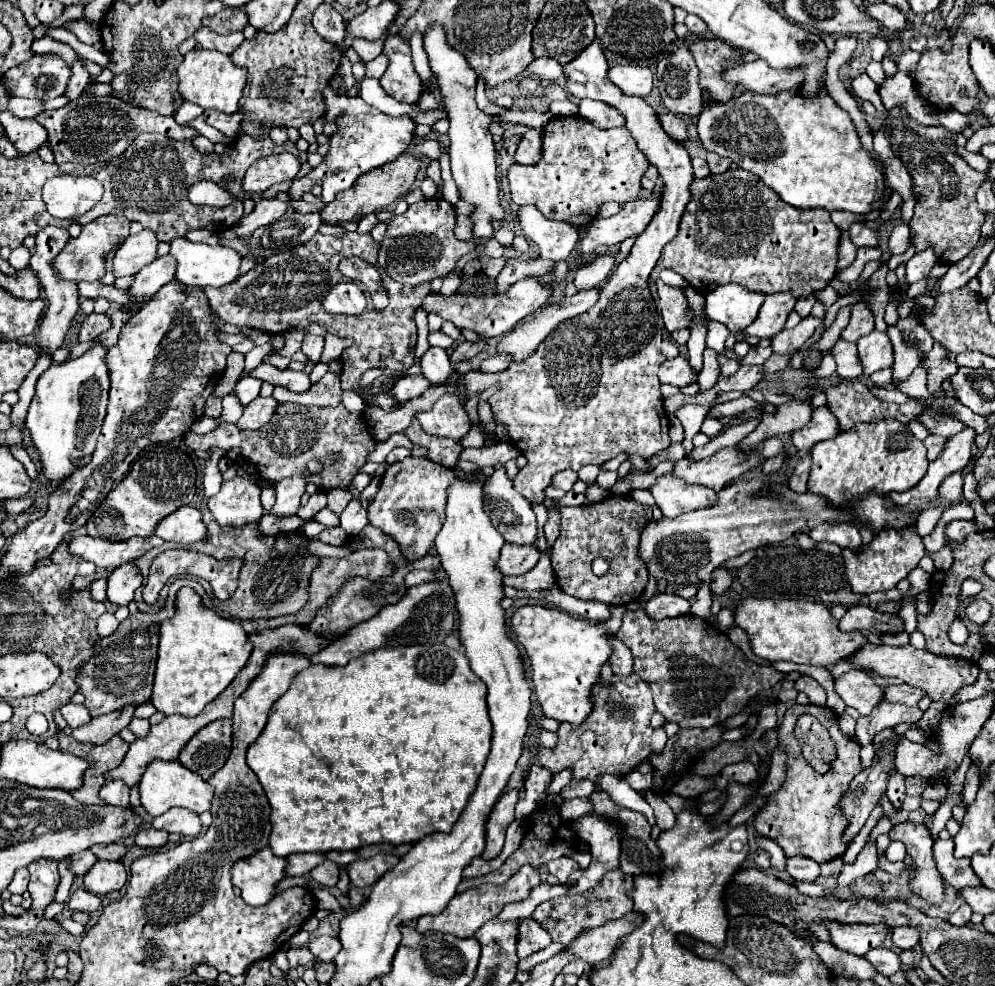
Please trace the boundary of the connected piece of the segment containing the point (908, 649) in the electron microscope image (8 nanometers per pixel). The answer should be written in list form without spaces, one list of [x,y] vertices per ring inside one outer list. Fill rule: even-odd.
[[[867,643],[867,647],[861,647],[859,651],[855,651],[855,655],[851,659],[843,659],[845,663],[857,665],[865,671],[873,671],[877,675],[883,677],[897,677],[907,685],[919,687],[925,693],[929,693],[931,701],[939,701],[949,705],[949,701],[955,697],[955,693],[969,685],[975,683],[977,675],[979,675],[979,665],[973,661],[965,661],[965,659],[955,659],[955,657],[941,657],[941,655],[933,655],[929,651],[919,651],[913,645],[905,645],[905,647],[891,647],[891,645],[873,645]]]

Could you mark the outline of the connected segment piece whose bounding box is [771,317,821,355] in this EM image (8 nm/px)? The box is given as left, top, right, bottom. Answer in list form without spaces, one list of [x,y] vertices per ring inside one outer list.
[[[805,317],[805,319],[801,319],[801,323],[797,327],[783,329],[779,335],[775,335],[771,339],[773,353],[779,353],[779,355],[791,355],[791,353],[795,353],[799,347],[803,347],[803,343],[807,343],[807,339],[813,335],[813,331],[819,325],[821,325],[821,319]]]

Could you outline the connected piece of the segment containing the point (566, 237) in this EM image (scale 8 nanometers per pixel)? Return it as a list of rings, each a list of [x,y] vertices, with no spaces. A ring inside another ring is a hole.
[[[533,205],[520,207],[518,222],[528,240],[537,240],[539,256],[542,258],[551,261],[567,259],[577,245],[579,231],[575,225],[549,220]]]

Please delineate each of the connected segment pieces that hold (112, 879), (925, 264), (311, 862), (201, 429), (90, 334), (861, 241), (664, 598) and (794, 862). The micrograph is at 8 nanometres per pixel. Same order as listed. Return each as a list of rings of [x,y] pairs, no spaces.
[[[97,861],[83,877],[85,889],[95,895],[107,895],[121,889],[127,881],[127,873],[121,861]]]
[[[925,249],[925,251],[921,251],[921,253],[915,253],[915,255],[905,263],[905,267],[907,267],[905,281],[907,281],[907,285],[917,283],[917,281],[921,281],[921,279],[927,279],[935,263],[937,263],[937,257],[935,257],[935,253],[933,253],[931,249]]]
[[[295,853],[295,855],[289,855],[287,857],[287,875],[289,877],[303,877],[323,861],[325,861],[325,857],[321,853]]]
[[[202,416],[190,426],[190,431],[196,434],[206,434],[215,430],[219,424],[219,418]]]
[[[91,313],[85,317],[81,331],[79,331],[79,341],[91,341],[93,337],[105,333],[111,327],[111,321],[107,315],[99,315],[99,313]]]
[[[855,221],[849,227],[849,235],[851,235],[851,241],[857,247],[873,247],[873,245],[879,243],[879,235],[873,229],[869,229],[865,223],[861,223],[861,221]]]
[[[659,593],[655,597],[651,597],[643,611],[647,611],[647,615],[651,619],[667,619],[667,617],[679,617],[679,615],[687,615],[689,613],[689,601],[685,601],[683,597],[677,597],[673,593]]]
[[[795,857],[795,859],[787,859],[785,871],[793,877],[793,879],[801,879],[801,881],[813,881],[819,875],[819,863],[811,861],[811,859],[803,859],[803,857]]]

